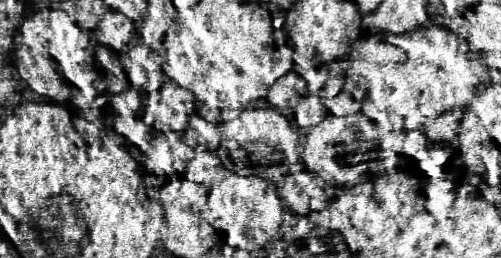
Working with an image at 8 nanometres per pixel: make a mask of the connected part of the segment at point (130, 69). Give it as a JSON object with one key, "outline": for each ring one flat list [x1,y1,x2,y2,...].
{"outline":[[137,44,123,54,123,68,131,86,143,92,155,92,163,86,165,74,161,70,161,56,145,44]]}

